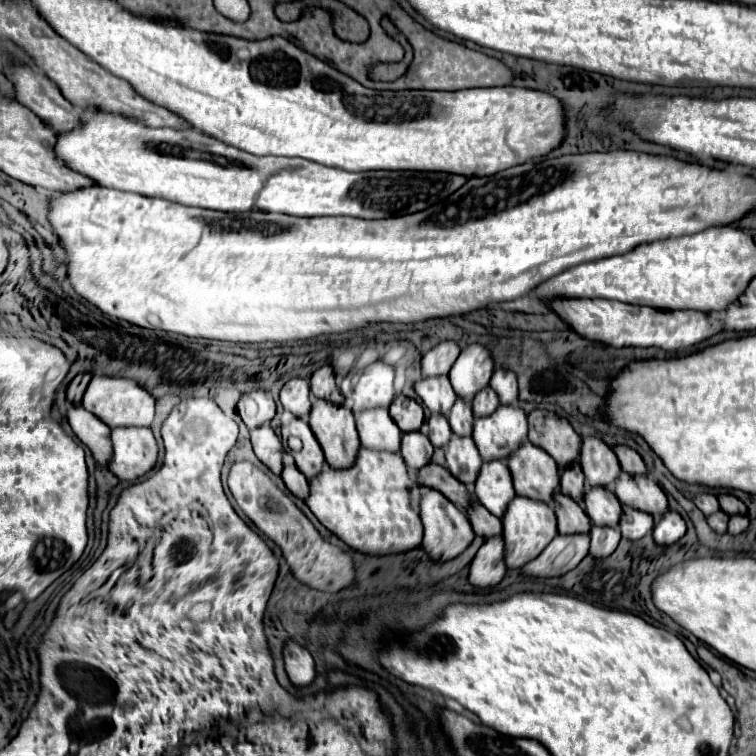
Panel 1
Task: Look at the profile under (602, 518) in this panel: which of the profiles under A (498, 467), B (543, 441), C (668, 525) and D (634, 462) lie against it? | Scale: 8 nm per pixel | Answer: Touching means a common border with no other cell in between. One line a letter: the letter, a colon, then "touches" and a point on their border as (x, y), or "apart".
A: apart
B: apart
C: apart
D: apart

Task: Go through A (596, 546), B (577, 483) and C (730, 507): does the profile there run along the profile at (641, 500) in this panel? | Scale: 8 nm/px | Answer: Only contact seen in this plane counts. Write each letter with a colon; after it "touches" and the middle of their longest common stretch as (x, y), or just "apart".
A: apart
B: apart
C: apart

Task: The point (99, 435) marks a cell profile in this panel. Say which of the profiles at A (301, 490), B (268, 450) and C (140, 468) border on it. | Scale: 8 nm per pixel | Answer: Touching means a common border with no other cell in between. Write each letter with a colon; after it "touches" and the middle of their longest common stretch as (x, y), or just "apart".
A: apart
B: apart
C: touches (111, 446)

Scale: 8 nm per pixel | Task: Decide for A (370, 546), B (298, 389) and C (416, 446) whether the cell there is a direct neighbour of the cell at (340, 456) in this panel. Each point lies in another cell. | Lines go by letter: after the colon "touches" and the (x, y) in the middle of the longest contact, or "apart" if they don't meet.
A: touches (344, 467)
B: touches (310, 408)
C: apart

